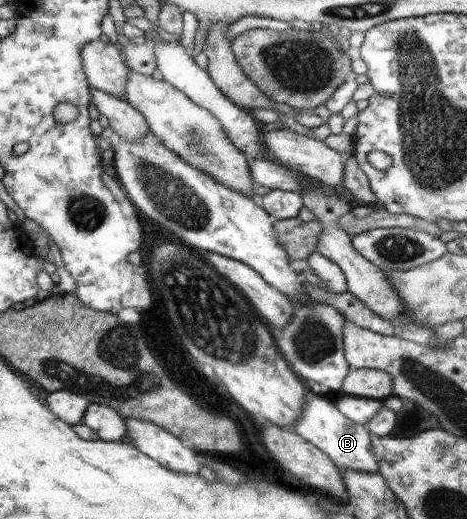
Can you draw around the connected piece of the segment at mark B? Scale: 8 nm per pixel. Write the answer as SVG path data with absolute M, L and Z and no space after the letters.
M308 391L306 398L307 405L303 409L302 417L292 430L308 440L308 443L315 444L315 447L326 452L342 470L378 472L379 466L370 442L370 429L365 424L354 423L348 419L334 401L328 401L313 391Z

